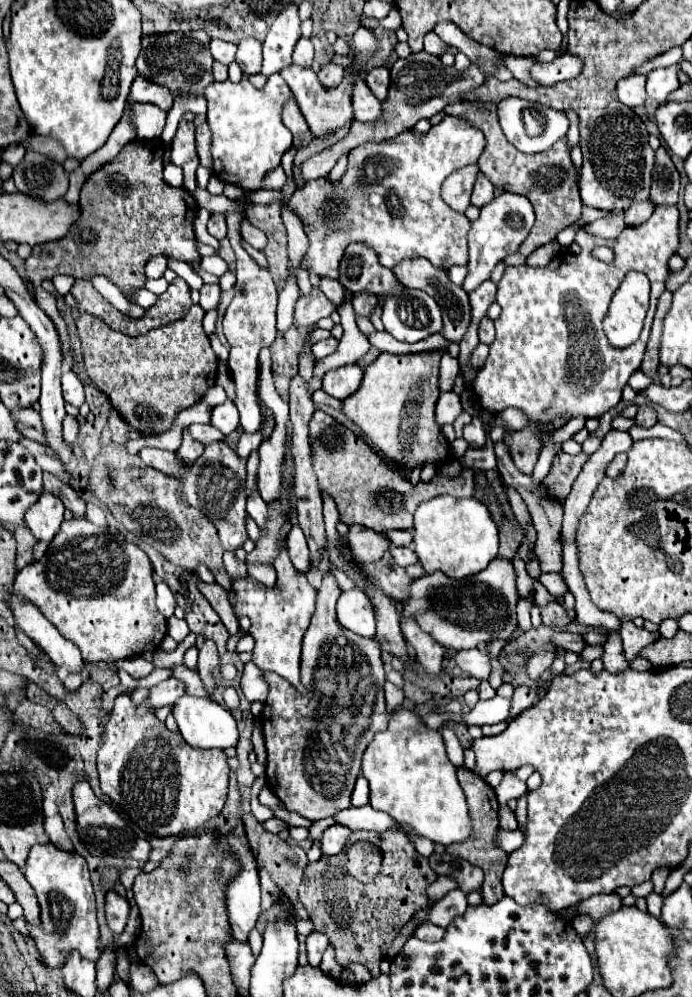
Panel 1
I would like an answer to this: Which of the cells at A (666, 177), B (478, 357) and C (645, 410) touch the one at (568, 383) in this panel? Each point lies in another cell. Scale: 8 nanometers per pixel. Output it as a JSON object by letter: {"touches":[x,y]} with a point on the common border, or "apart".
{"A":{"touches":[665,205]},"B":{"touches":[486,358]},"C":"apart"}

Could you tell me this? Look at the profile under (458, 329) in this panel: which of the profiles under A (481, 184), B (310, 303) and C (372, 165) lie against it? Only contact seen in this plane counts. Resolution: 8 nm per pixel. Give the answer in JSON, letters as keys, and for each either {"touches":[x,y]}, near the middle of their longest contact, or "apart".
{"A":"apart","B":"apart","C":{"touches":[420,257]}}

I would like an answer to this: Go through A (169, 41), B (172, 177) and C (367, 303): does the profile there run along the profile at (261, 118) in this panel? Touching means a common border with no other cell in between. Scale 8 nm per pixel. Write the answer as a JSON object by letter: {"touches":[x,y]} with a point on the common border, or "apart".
{"A":{"touches":[207,86]},"B":"apart","C":"apart"}

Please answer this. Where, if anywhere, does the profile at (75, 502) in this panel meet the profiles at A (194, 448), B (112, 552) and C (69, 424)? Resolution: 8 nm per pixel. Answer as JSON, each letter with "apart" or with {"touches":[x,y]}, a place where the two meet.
{"A":"apart","B":{"touches":[78,518]},"C":"apart"}

